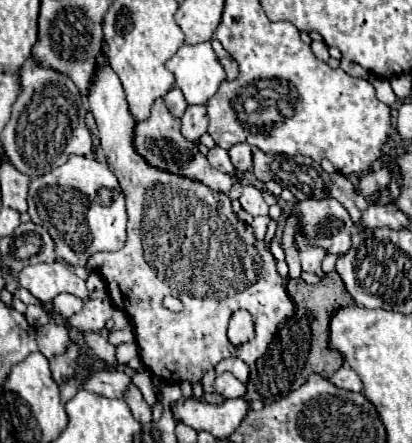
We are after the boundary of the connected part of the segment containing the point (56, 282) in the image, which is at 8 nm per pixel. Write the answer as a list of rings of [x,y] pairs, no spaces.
[[[38,263],[28,265],[20,271],[20,285],[28,289],[42,303],[50,303],[60,293],[72,293],[80,299],[88,299],[88,289],[84,279],[80,279],[68,263]]]

